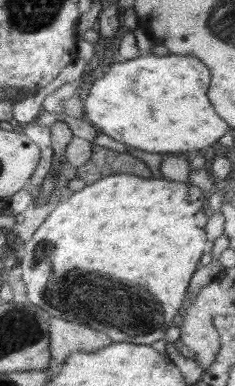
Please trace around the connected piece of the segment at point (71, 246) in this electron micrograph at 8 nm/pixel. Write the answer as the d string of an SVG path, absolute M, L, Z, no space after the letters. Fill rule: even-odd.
M132 174L104 176L90 185L86 184L80 191L74 192L70 198L57 203L55 209L52 210L38 230L34 232L32 238L25 244L24 256L18 261L18 264L22 268L21 279L27 287L29 304L48 311L54 317L88 325L88 327L108 335L113 342L150 346L154 341L162 339L166 334L166 330L172 324L172 319L176 317L178 309L184 307L182 303L186 300L190 278L196 271L196 265L201 261L204 249L206 249L206 243L209 240L204 228L196 224L196 213L200 211L202 203L208 198L208 195L189 180L186 180L186 182L176 182L176 180L172 181L166 178L143 178ZM48 267L52 271L52 281L46 277L50 273Z

